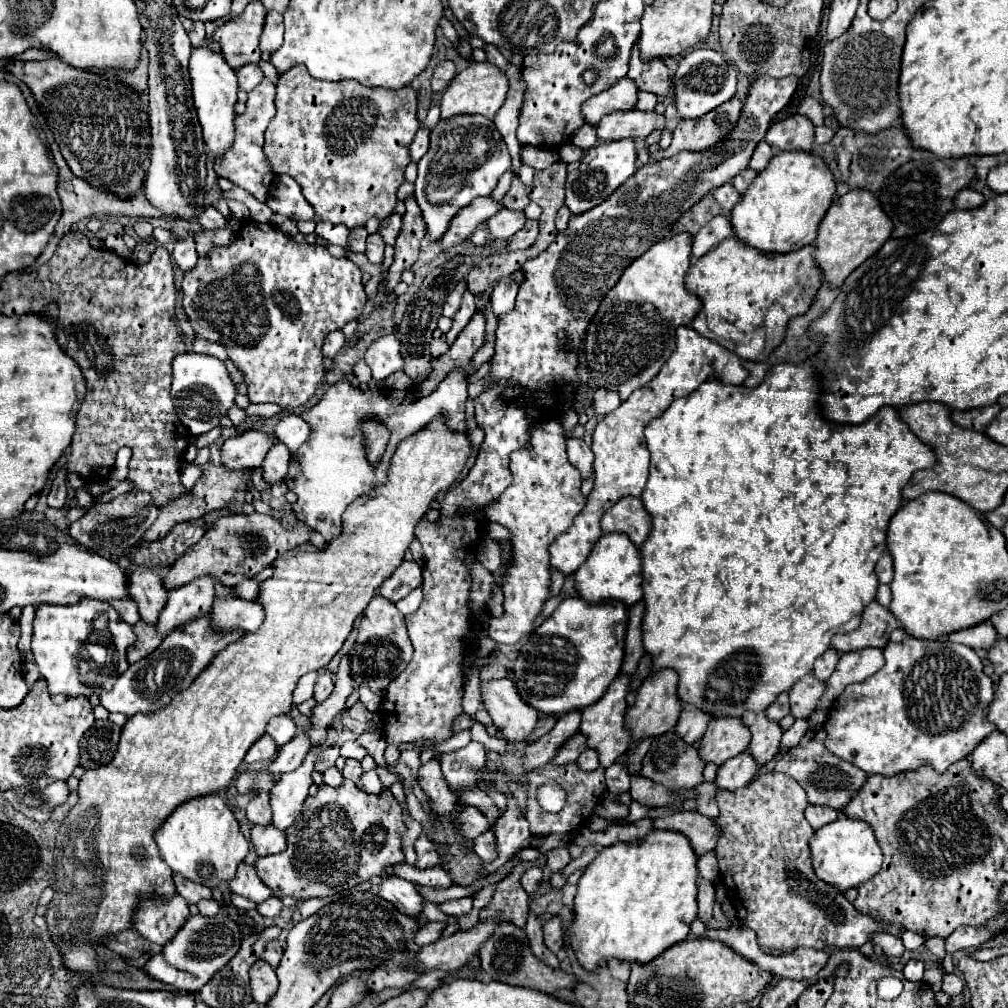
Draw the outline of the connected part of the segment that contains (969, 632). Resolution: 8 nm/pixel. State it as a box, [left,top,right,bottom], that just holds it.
[947,621,999,649]

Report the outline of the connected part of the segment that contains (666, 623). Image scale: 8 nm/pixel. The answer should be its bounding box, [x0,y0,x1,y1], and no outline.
[641,357,937,717]

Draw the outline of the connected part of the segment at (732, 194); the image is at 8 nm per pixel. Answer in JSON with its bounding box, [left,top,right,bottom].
[713,183,739,211]

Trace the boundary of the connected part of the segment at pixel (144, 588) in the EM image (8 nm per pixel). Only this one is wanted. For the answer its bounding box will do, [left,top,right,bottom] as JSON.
[129,569,169,625]

